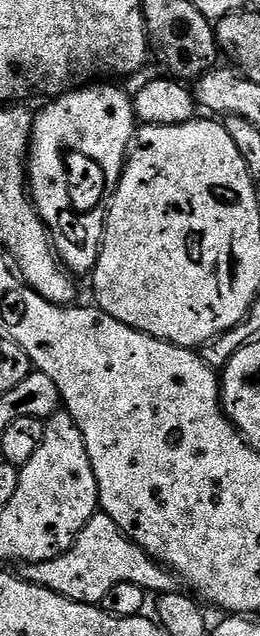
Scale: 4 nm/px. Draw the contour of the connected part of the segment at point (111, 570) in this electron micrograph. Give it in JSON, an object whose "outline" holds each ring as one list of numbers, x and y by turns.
{"outline":[[102,513,91,518,69,550,53,557,53,561,26,564,21,575,27,582,61,597,92,605,102,604,105,593,122,583,137,585,148,593,174,591,177,587,175,572,168,571,163,564,149,557,149,553,145,553,120,529,113,517]]}

